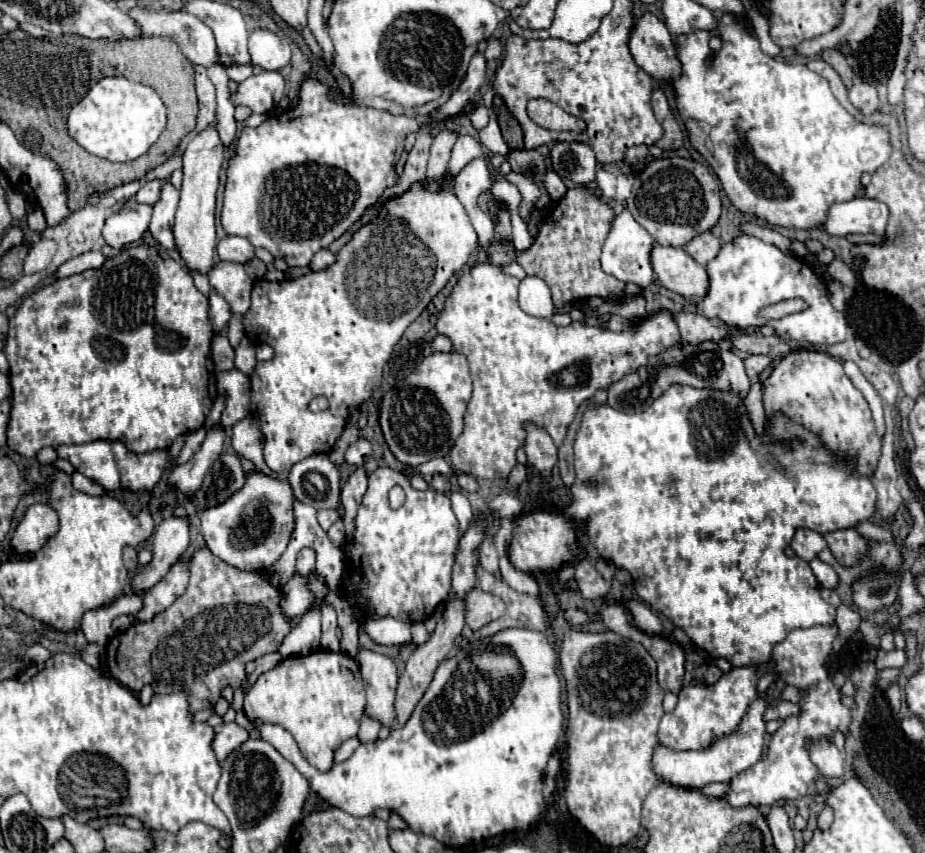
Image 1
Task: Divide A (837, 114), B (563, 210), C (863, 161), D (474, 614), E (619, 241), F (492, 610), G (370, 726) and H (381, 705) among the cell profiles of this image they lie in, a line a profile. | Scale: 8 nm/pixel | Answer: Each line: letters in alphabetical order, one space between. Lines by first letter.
A C
B
D F
E
G
H

